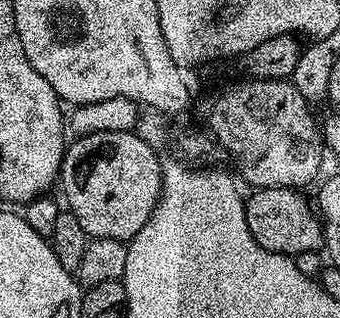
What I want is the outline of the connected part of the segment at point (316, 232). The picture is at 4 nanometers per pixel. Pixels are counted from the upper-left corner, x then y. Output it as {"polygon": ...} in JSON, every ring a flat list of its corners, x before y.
{"polygon":[[263,186,255,189,251,198,245,199,248,232,273,254,297,256,321,251,324,246,324,227,315,207,306,203,305,193,289,186]]}

